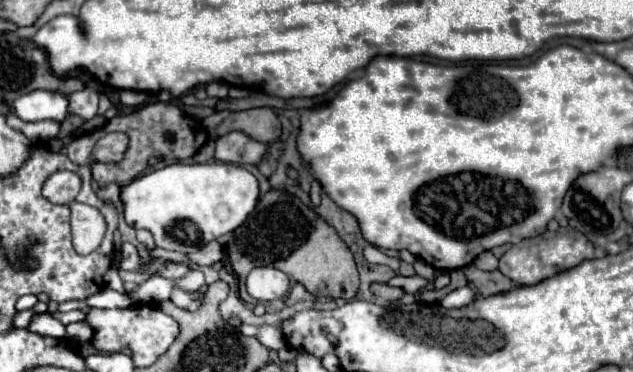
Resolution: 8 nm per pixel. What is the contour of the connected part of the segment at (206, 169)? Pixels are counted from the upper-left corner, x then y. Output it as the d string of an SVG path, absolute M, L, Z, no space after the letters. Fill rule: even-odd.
M215 160L206 164L184 164L174 162L160 166L144 176L134 178L130 184L120 188L120 202L124 206L124 220L134 230L148 230L154 236L158 248L174 250L182 254L198 252L204 244L224 236L226 232L238 228L258 202L258 182L244 168L236 164L226 164Z

